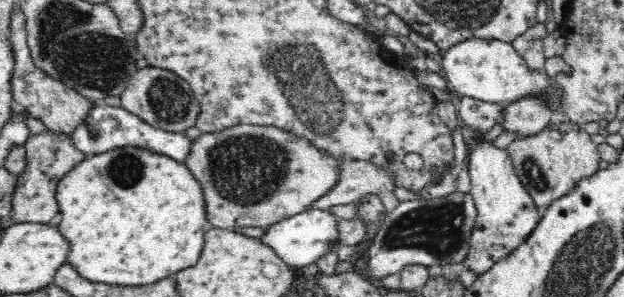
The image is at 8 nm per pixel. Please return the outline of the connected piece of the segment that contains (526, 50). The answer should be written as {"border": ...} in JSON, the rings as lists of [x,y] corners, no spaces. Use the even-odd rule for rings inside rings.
{"border":[[[534,24],[526,34],[513,40],[515,52],[532,70],[544,70],[545,61],[542,40],[550,32],[549,24]]]}

